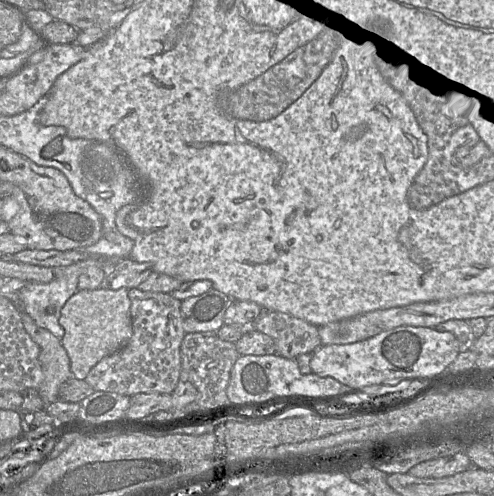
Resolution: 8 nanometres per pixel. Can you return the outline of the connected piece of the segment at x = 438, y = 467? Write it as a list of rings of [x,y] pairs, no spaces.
[[[463,452],[451,456],[421,462],[409,470],[409,474],[419,478],[443,478],[469,469],[470,458]]]

